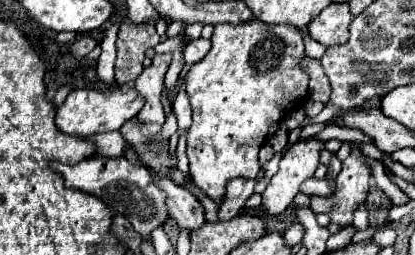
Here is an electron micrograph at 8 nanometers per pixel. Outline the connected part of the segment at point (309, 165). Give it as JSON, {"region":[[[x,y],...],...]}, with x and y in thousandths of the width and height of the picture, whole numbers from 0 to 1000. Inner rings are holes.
{"region":[[[745,545],[711,561],[677,624],[672,671],[648,710],[634,757],[634,804],[653,843],[682,835],[701,796],[706,773],[720,757],[720,725],[754,694],[759,663],[769,655],[769,608],[783,584],[778,553]]]}

